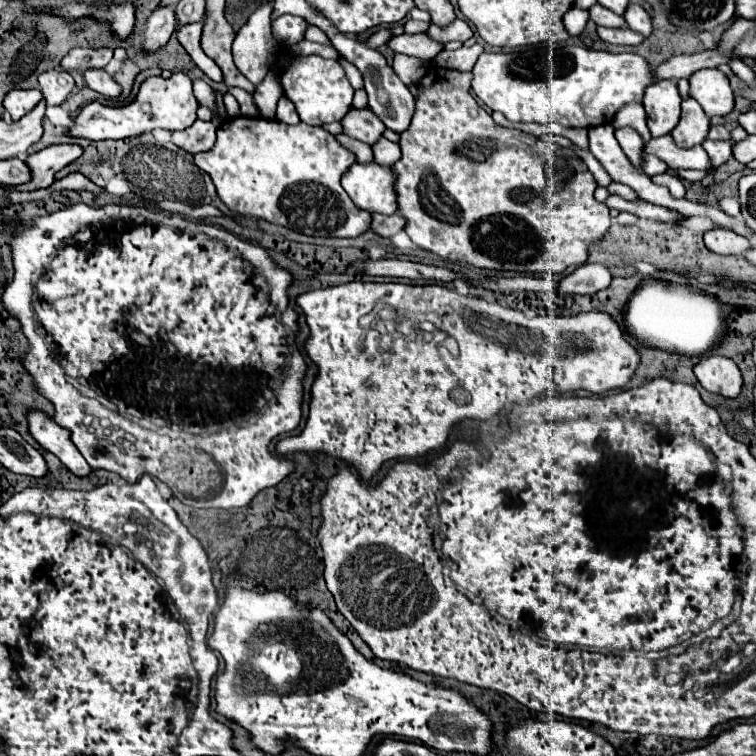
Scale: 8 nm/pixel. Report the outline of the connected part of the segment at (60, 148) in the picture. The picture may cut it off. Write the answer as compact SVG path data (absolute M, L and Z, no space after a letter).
M57 144L57 146L49 146L41 152L31 154L25 160L25 164L29 166L29 172L31 172L31 180L27 184L17 186L17 190L33 192L33 190L49 188L55 180L55 172L59 172L61 168L65 168L79 156L81 156L81 148L75 144Z

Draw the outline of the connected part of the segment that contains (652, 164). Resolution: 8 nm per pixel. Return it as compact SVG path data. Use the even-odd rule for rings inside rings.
M645 152L645 158L643 158L643 172L647 174L647 176L653 176L653 174L663 174L663 172L667 172L667 164L661 160L661 158L657 158L657 156L653 156L653 154L647 154Z

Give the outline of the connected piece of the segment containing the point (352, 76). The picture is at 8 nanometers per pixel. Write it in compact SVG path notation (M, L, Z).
M339 60L341 62L341 66L345 66L345 72L347 72L347 78L349 78L349 82L351 82L351 86L355 88L355 90L359 90L359 88L363 88L363 76L361 76L361 72L351 64L351 62L347 62L347 60Z

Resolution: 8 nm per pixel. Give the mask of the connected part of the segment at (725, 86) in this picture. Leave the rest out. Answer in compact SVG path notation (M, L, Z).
M697 70L689 78L689 96L695 98L709 116L725 116L733 110L733 90L729 78L717 70Z

